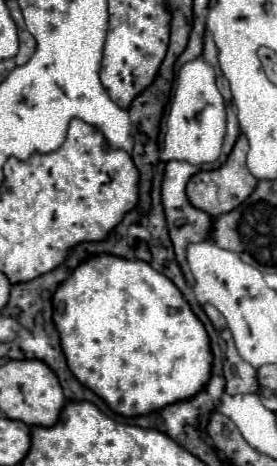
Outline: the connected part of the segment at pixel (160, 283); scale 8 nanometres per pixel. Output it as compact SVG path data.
M106 253L88 255L88 259L58 285L52 305L52 319L70 371L120 415L146 415L172 401L184 401L184 397L192 397L192 393L198 393L204 387L204 381L208 381L212 353L204 325L192 313L176 285L146 261L130 261Z

